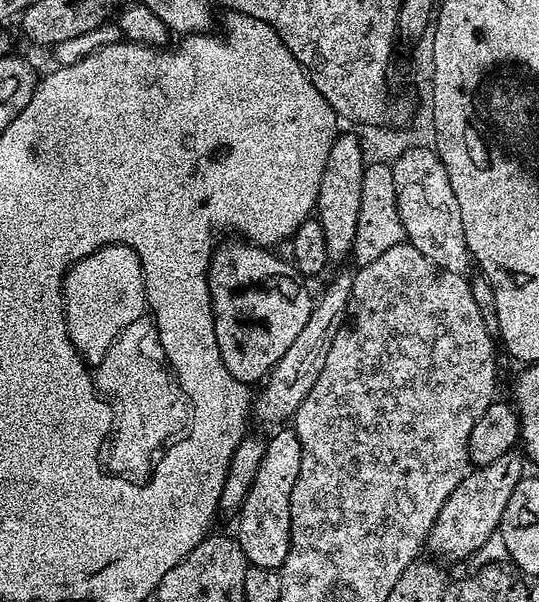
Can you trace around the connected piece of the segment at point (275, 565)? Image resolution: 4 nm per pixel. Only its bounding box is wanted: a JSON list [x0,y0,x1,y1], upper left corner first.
[237,427,301,569]

